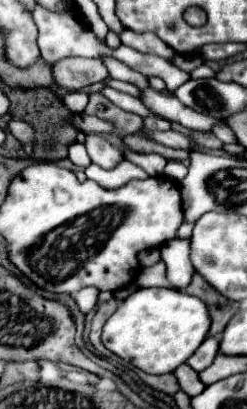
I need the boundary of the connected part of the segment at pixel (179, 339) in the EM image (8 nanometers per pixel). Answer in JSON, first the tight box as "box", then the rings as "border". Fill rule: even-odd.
{"box":[102,287,208,375],"border":[[[144,287],[128,295],[110,315],[102,329],[102,343],[134,367],[152,375],[164,375],[186,363],[206,339],[208,329],[208,307],[198,297],[170,287]]]}

